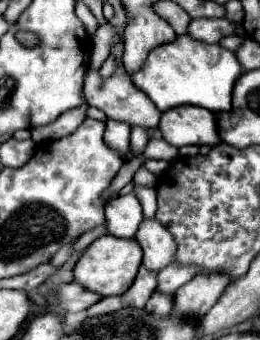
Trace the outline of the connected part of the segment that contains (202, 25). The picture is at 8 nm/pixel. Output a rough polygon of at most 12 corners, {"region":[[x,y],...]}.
{"region":[[194,18],[188,36],[218,44],[228,34],[238,34],[232,22]]}

